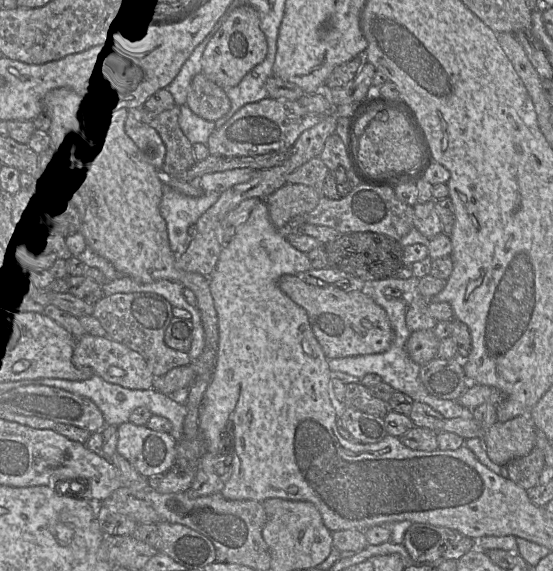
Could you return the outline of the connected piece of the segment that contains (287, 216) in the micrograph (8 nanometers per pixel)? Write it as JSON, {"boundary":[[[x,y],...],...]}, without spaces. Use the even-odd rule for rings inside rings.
{"boundary":[[[285,183],[264,200],[272,224],[281,231],[292,217],[313,211],[320,197],[310,186]]]}

